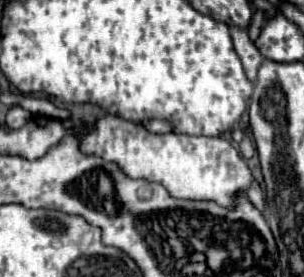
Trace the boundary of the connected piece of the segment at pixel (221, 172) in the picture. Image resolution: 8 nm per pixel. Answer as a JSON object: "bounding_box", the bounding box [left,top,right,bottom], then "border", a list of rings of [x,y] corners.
{"bounding_box":[81,116,253,206],"border":[[[103,116],[81,138],[81,148],[87,154],[117,162],[131,178],[161,182],[167,192],[183,200],[213,200],[223,206],[233,204],[237,190],[247,190],[253,182],[247,162],[225,138],[187,136],[187,134],[151,134],[141,124],[127,122],[119,116]]]}

